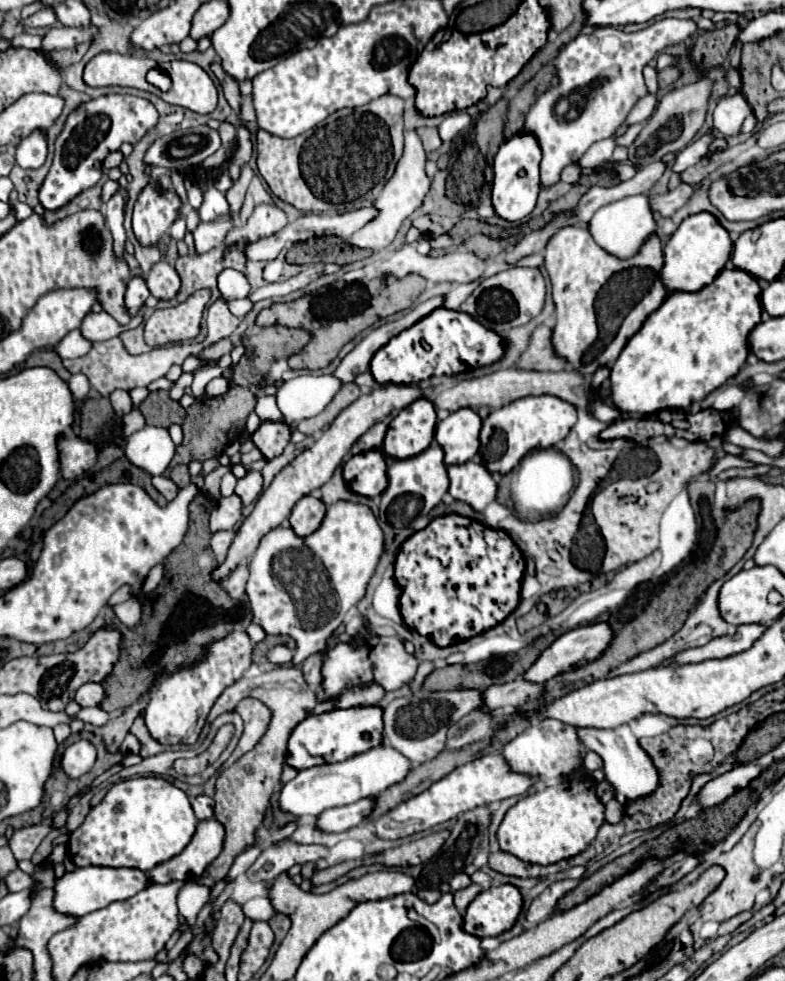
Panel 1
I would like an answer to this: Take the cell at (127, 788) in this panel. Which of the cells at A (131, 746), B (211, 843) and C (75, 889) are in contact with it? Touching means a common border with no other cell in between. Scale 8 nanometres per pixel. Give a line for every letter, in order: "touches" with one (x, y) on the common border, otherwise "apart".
A: apart
B: touches (179, 852)
C: touches (112, 867)

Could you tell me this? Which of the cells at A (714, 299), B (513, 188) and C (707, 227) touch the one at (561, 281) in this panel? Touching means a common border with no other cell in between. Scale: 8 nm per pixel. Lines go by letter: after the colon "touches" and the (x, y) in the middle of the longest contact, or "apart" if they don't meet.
A: touches (638, 330)
B: apart
C: touches (660, 271)

